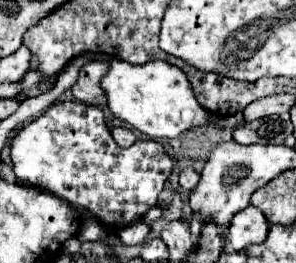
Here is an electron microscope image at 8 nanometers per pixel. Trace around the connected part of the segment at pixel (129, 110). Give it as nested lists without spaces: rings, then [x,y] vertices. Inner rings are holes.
[[[115,58],[109,72],[101,80],[107,92],[109,110],[123,122],[141,130],[149,138],[177,138],[181,132],[203,126],[209,122],[211,114],[195,100],[195,92],[187,74],[173,64],[163,60],[151,60],[147,64],[129,64]]]

